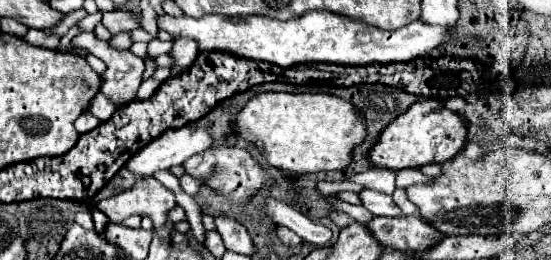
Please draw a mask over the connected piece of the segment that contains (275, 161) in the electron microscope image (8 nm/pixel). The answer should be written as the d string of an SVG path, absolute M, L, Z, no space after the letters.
M259 94L237 114L235 130L253 142L267 156L271 166L285 174L343 170L351 164L353 150L365 140L361 114L353 104L333 94Z

